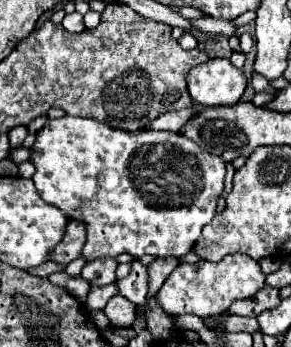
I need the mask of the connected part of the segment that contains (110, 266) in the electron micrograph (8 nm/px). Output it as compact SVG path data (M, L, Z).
M100 257L100 259L94 259L94 261L88 261L82 269L82 277L90 283L90 285L96 285L96 287L104 287L108 283L114 283L116 281L116 259L112 257Z

